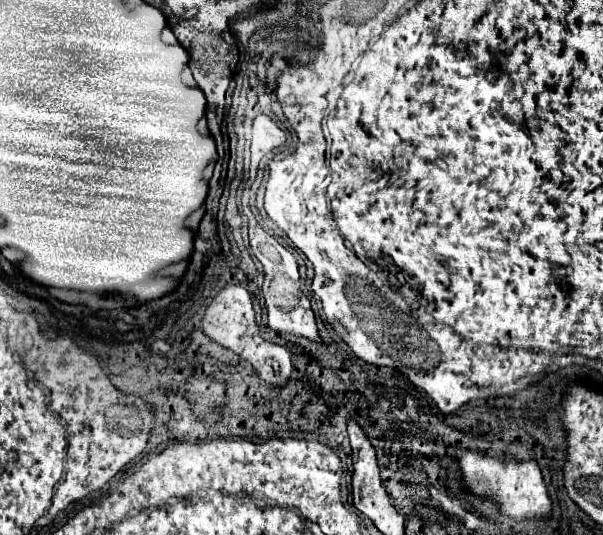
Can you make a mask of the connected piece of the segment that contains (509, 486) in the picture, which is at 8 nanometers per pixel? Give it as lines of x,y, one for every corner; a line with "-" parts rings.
461,451
459,467
463,473
463,485
475,495
489,497
501,505
501,513
521,519
549,519
551,499
543,483
543,475
535,461
505,461
483,455
479,451

